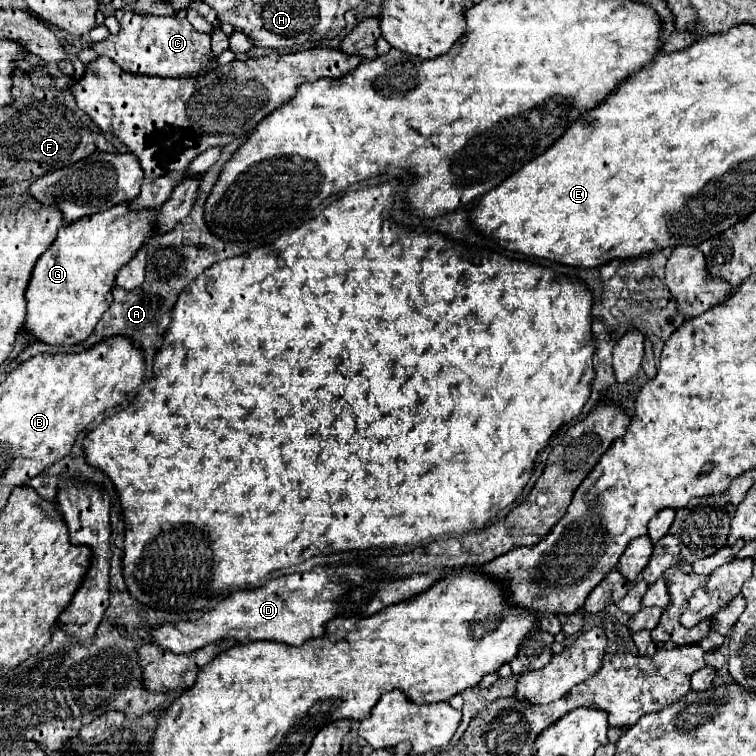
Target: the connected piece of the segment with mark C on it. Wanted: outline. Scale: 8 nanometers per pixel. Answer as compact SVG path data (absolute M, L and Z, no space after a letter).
M116 10L114 16L120 22L120 32L104 42L90 44L90 48L98 56L110 58L126 72L178 78L190 72L198 72L214 60L210 56L210 34L196 32L184 14L150 16L150 14Z

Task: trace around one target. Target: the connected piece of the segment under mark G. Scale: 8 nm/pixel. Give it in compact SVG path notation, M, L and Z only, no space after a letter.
M120 204L60 228L58 238L32 270L26 288L28 312L22 330L44 344L72 346L84 342L112 304L116 272L154 234L156 214L158 210L136 212L128 204Z

